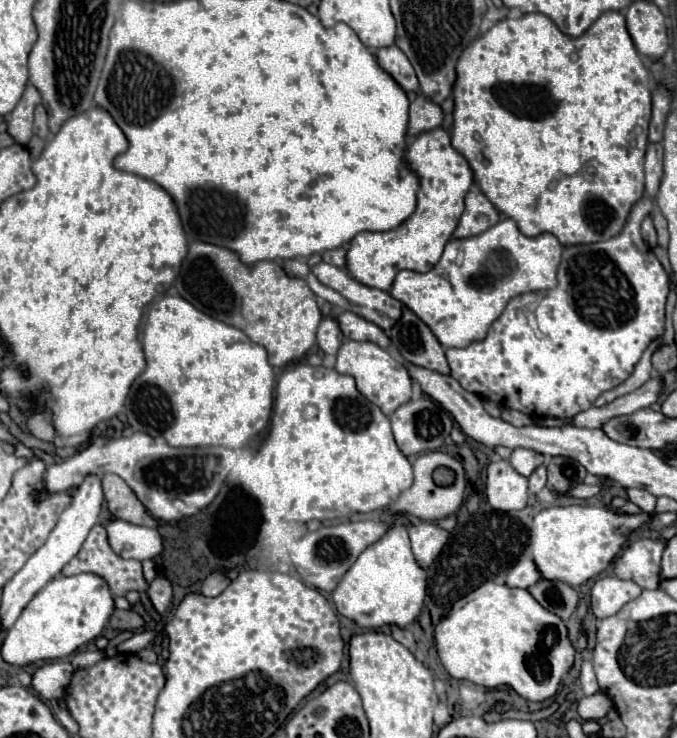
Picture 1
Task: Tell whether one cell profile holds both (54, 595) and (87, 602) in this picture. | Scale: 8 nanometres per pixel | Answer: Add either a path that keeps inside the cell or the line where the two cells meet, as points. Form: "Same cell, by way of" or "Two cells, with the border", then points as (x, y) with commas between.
Same cell, by way of (72, 596)

